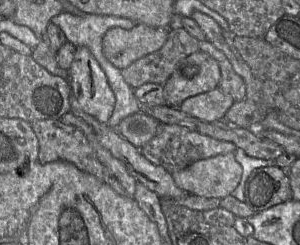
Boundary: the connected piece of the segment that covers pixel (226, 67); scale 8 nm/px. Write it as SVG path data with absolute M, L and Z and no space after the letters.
M200 40L199 49L208 53L218 62L221 71L218 87L226 94L229 94L235 101L244 100L246 98L245 82L235 72L225 54L208 40Z

